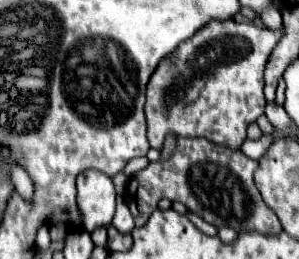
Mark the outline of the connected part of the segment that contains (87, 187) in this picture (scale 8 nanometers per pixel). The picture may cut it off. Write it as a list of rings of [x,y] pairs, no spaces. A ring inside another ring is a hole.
[[[88,169],[78,175],[78,207],[84,215],[82,227],[86,231],[94,231],[100,225],[110,225],[116,205],[114,183],[106,173],[98,173],[96,169]]]

